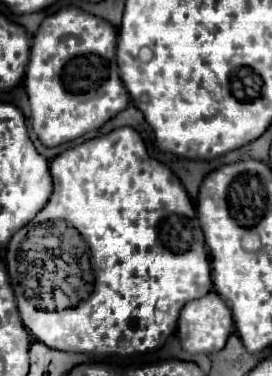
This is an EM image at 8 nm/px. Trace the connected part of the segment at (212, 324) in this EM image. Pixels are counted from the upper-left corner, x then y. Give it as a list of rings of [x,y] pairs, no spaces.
[[[208,292],[204,298],[188,302],[180,312],[178,338],[180,338],[182,348],[190,354],[212,354],[212,352],[222,350],[232,330],[234,330],[232,312],[216,292]]]

